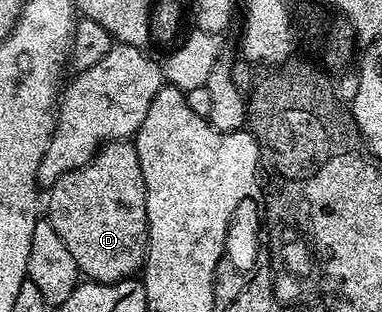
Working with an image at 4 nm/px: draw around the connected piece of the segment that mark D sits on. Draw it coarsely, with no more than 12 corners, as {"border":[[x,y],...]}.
{"border":[[109,142],[44,202],[79,275],[133,278],[146,260],[144,172]]}

